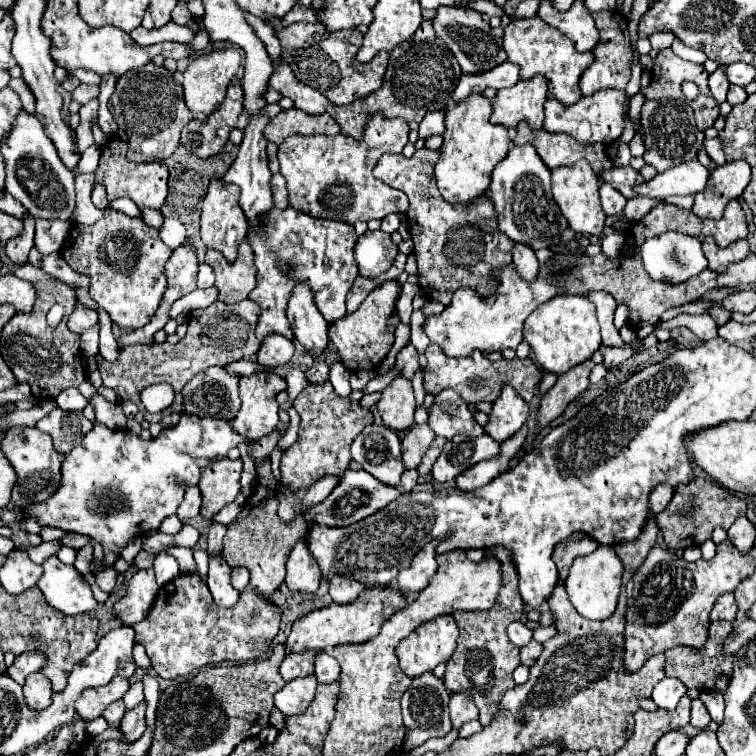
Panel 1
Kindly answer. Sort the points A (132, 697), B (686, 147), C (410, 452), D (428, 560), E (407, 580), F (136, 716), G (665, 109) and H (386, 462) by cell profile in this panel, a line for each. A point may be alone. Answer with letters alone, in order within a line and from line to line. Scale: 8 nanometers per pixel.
A
B G
C
D E
F
H

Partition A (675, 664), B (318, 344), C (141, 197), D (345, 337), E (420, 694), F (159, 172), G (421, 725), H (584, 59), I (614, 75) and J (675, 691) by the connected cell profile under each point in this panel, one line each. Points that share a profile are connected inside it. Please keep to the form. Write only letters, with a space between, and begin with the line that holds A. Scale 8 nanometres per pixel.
A
B
C F
D
E G
H
I
J

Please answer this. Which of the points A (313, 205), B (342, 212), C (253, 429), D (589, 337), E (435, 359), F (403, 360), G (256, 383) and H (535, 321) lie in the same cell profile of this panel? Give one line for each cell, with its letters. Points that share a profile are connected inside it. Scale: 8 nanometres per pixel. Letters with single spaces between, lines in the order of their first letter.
A B
C G
D H
E
F

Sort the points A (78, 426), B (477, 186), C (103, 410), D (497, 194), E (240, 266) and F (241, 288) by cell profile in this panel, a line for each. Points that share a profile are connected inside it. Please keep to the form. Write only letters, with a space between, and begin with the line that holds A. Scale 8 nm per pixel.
A
B
C
D
E F

